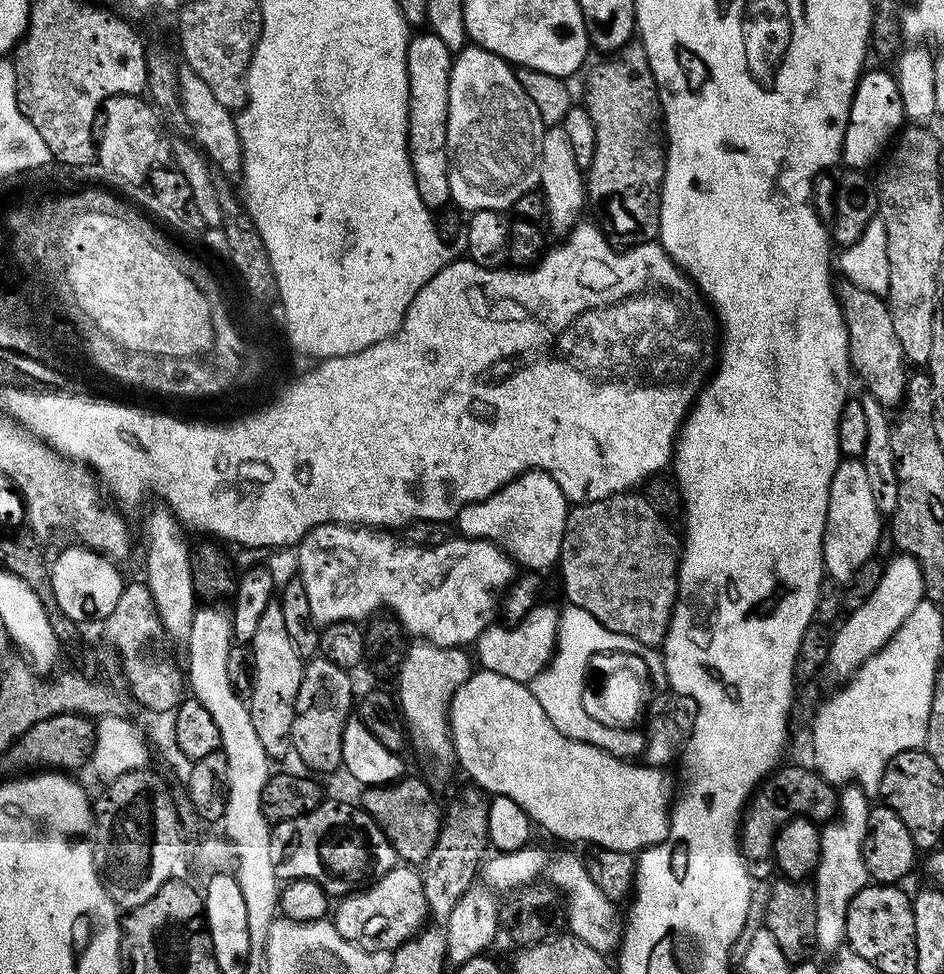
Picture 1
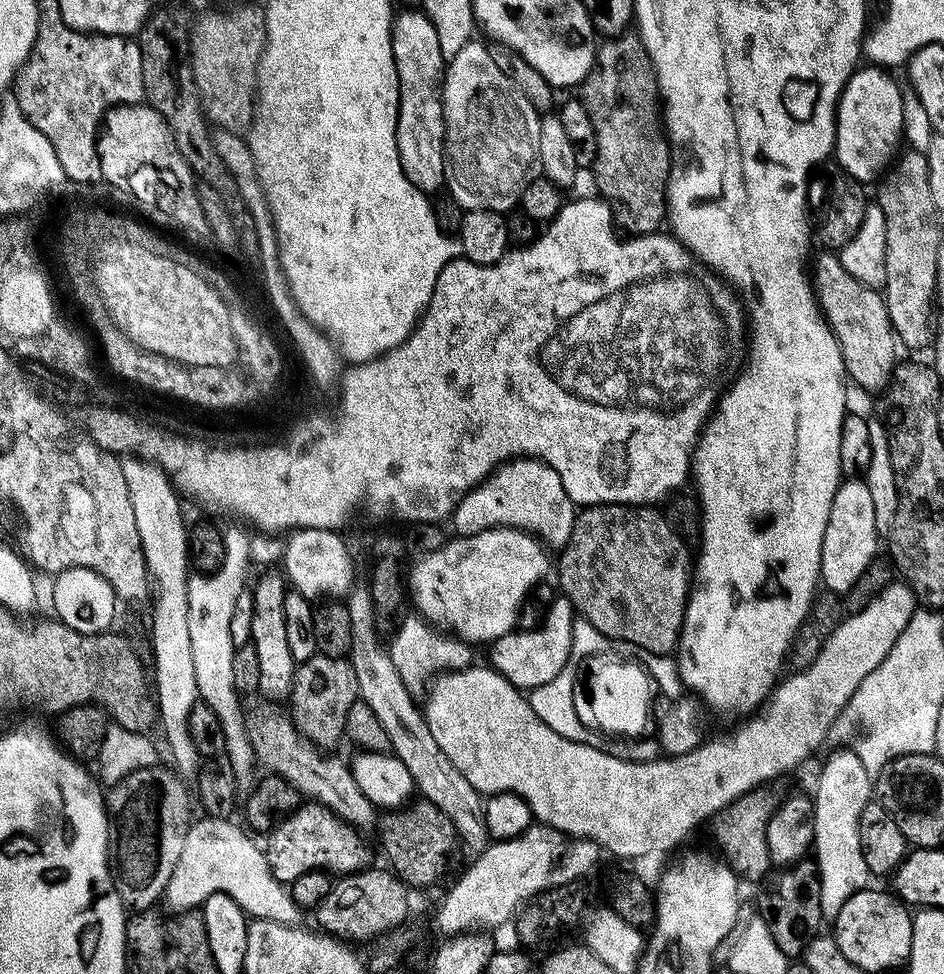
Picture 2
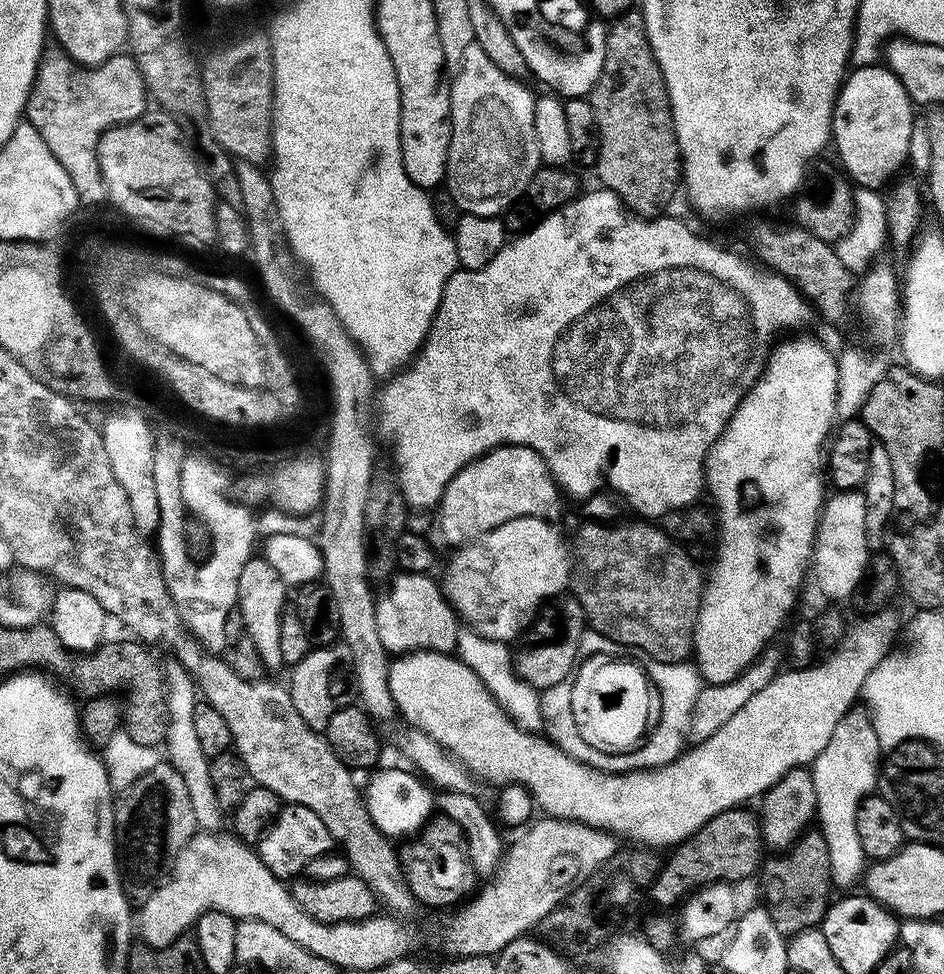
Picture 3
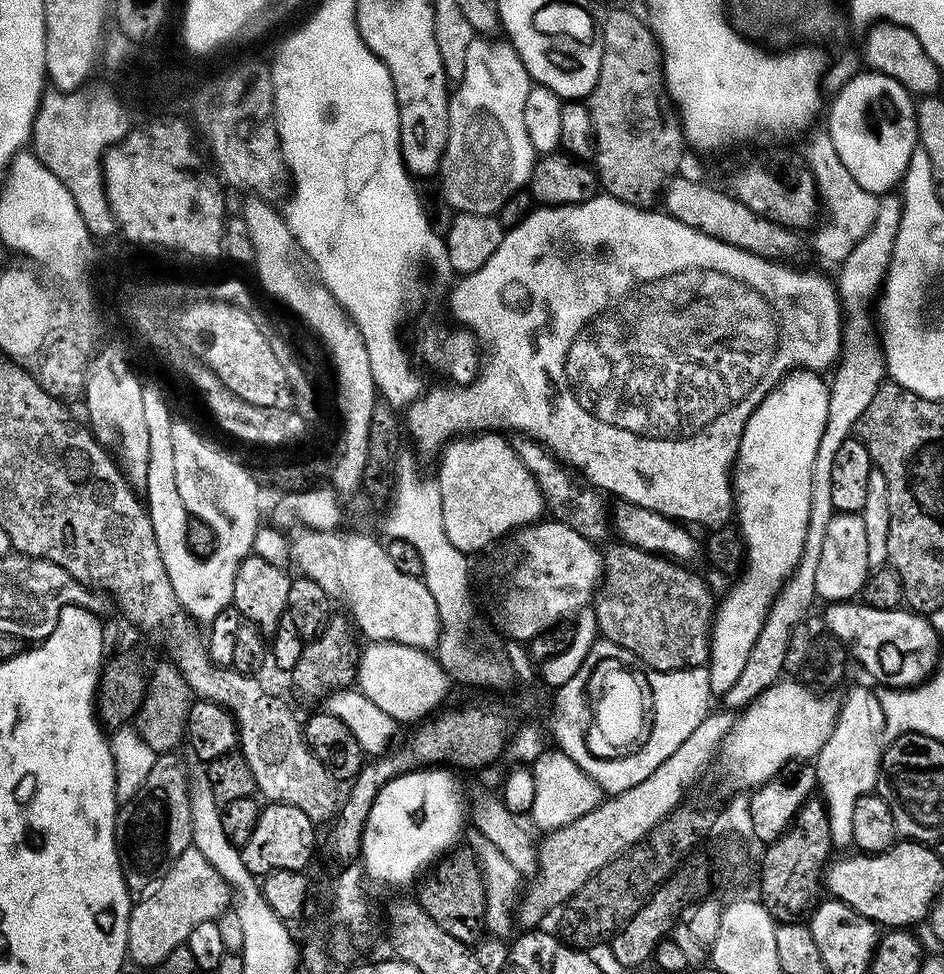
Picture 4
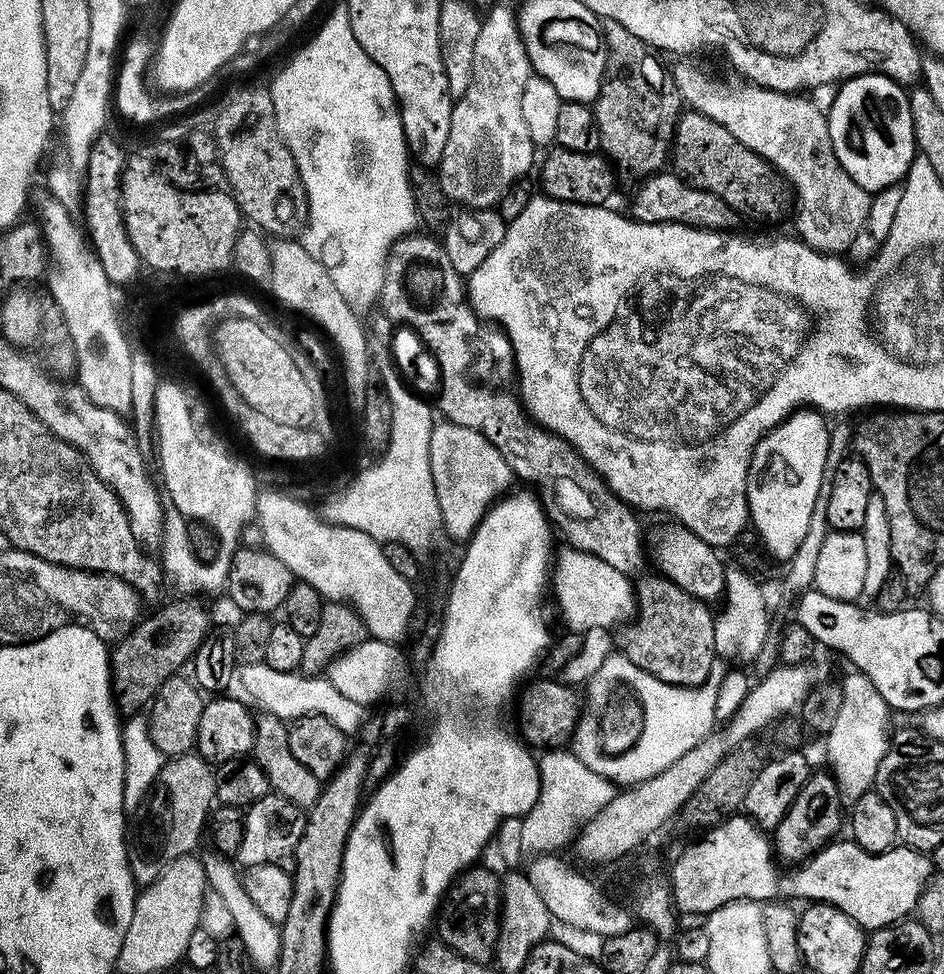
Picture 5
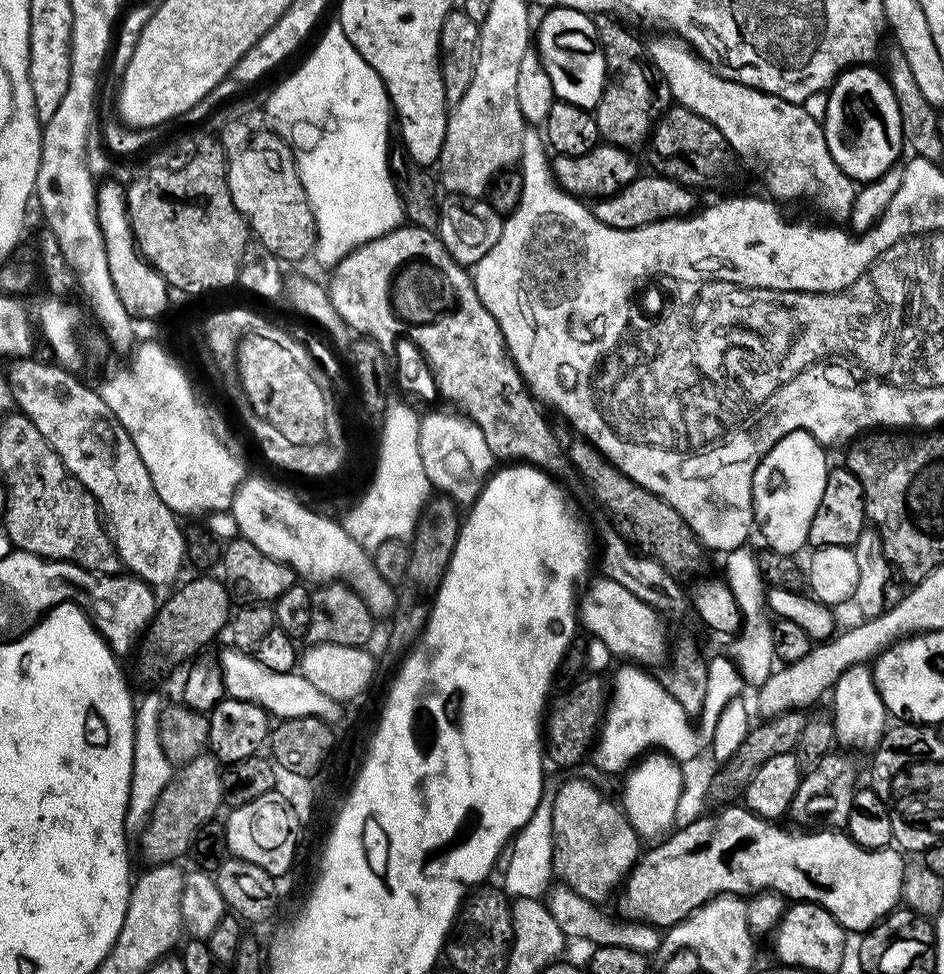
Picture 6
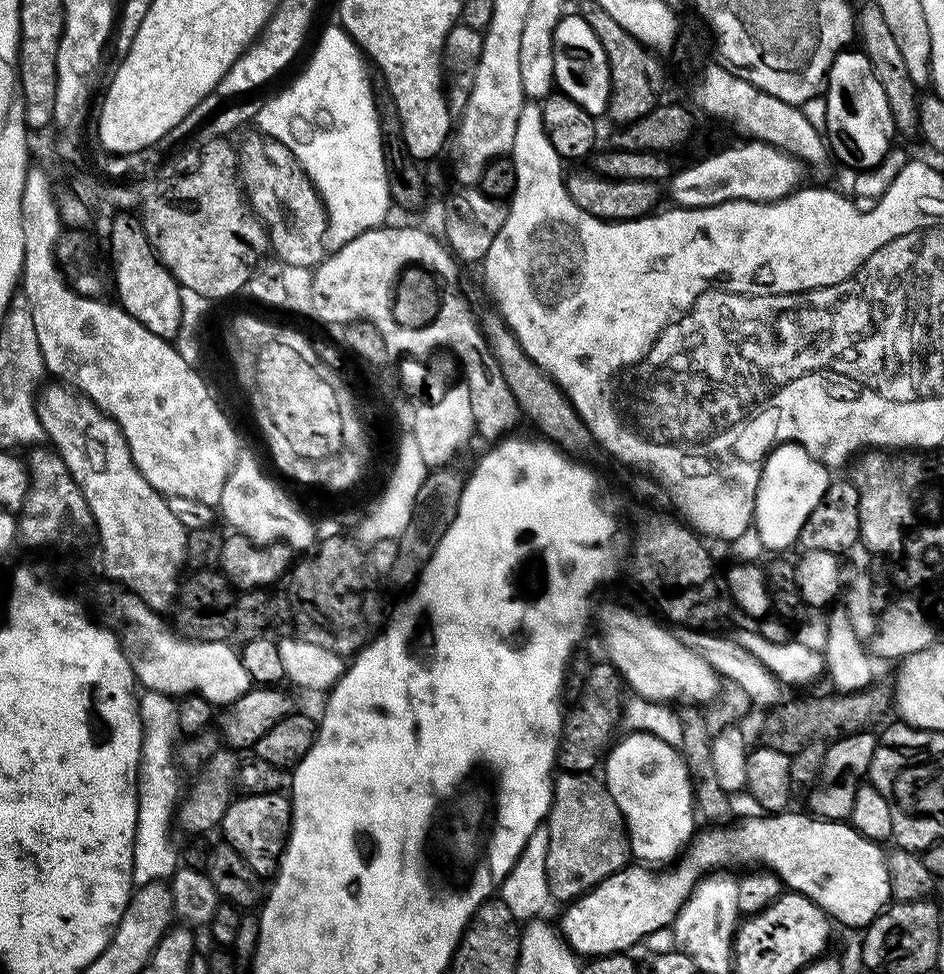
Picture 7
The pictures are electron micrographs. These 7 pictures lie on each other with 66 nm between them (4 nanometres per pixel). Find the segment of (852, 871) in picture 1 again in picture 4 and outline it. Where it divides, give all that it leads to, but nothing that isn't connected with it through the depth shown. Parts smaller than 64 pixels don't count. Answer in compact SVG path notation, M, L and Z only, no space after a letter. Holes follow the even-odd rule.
M852 688L845 696L842 696L840 712L837 714L833 733L826 739L825 745L814 757L818 792L828 808L833 849L851 849L853 847L854 806L858 803L858 798L869 795L877 787L880 779L880 757L882 755L880 736L884 735L884 715L882 714L880 697L875 691L872 693L868 688Z

